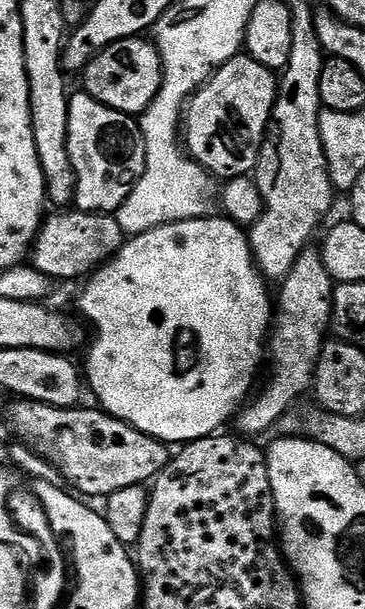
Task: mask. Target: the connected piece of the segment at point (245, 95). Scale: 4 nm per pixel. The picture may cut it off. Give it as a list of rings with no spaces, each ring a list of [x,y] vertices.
[[[246,53],[231,58],[220,70],[216,70],[202,87],[191,95],[186,107],[181,130],[185,135],[185,150],[199,165],[214,174],[216,179],[230,180],[250,175],[259,164],[259,147],[267,136],[267,125],[275,107],[275,95],[279,92],[276,71],[265,68]]]

